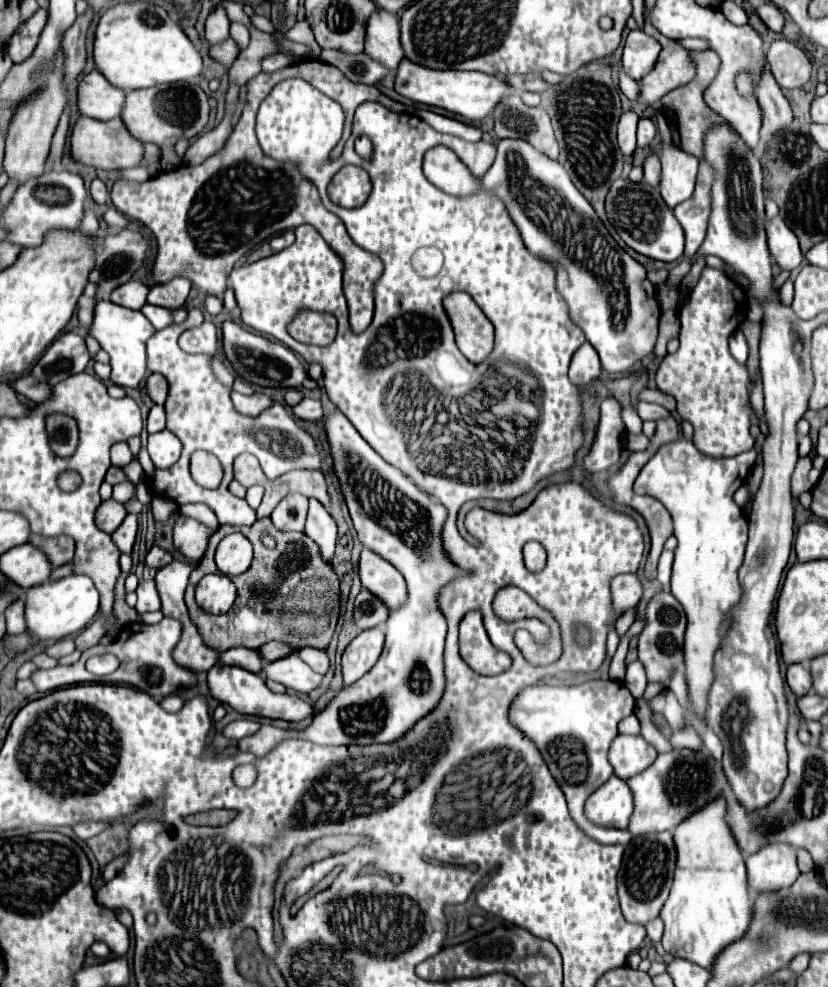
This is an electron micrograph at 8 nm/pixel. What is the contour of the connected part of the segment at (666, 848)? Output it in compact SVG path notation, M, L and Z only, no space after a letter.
M672 832L644 834L644 836L634 836L630 840L624 852L622 868L618 872L618 898L622 914L628 922L644 926L650 920L658 918L660 908L664 906L672 886L674 868L676 868L676 848L672 842Z

